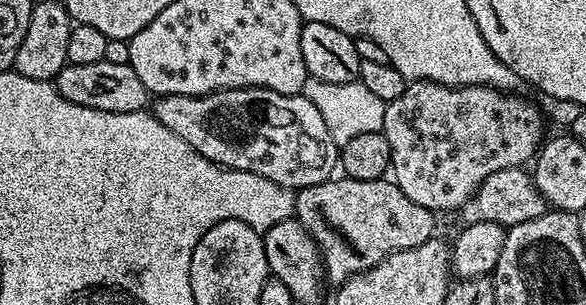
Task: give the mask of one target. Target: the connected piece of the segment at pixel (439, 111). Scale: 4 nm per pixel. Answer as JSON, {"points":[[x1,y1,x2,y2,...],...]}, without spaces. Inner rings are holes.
{"points":[[409,82,399,100,385,104,383,116,383,133,387,136,387,144,391,144,391,178,403,196,434,212,460,211,473,198,473,193,481,187,483,180,487,180,487,176,512,166,521,168,532,163,546,137,547,122,543,110,532,106,519,95,517,92,497,90,493,86,444,86,434,82]]}

